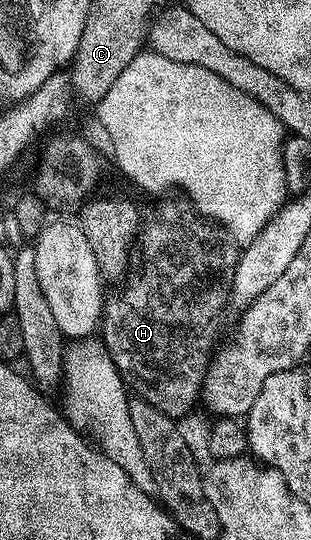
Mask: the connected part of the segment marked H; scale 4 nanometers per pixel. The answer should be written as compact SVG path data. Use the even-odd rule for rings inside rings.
M177 198L163 200L153 216L144 220L139 232L141 264L137 276L118 295L110 294L104 300L99 339L111 361L115 361L121 378L132 390L133 387L137 390L136 394L163 414L181 421L203 395L205 375L218 346L221 314L230 306L229 288L233 286L239 243L226 227L199 214L188 199Z

